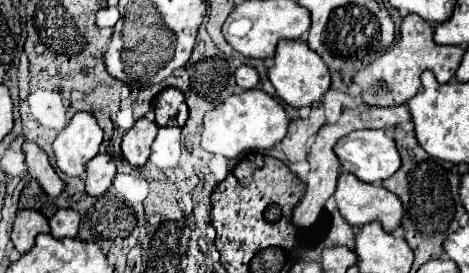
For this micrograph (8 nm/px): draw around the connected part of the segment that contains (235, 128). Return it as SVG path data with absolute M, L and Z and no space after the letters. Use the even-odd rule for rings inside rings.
M253 88L241 94L229 96L217 108L213 108L205 120L201 134L201 146L211 154L221 154L225 158L237 158L243 152L263 152L279 144L287 134L287 112L285 108L271 98L267 92Z

